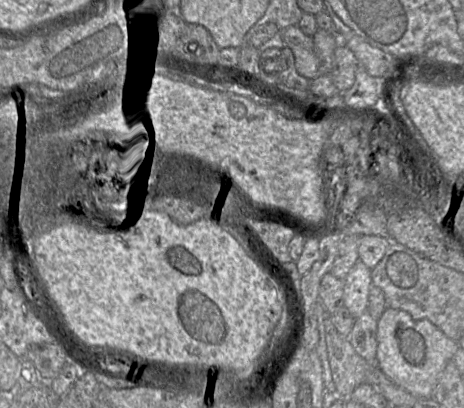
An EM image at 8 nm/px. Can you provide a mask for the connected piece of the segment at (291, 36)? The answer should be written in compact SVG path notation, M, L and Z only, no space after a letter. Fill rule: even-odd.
M297 25L282 29L281 36L285 46L294 54L298 73L308 80L318 77L318 61L314 52L313 38L304 34Z

